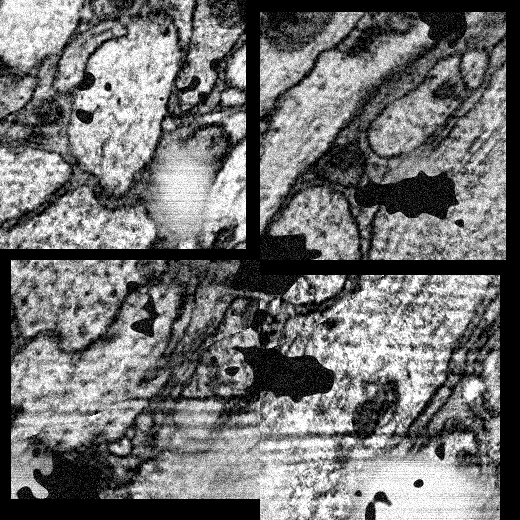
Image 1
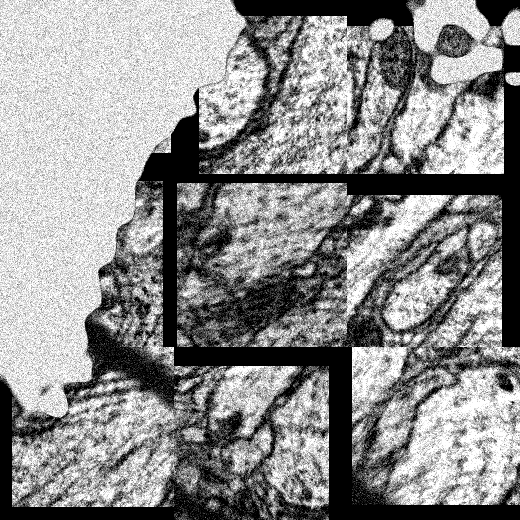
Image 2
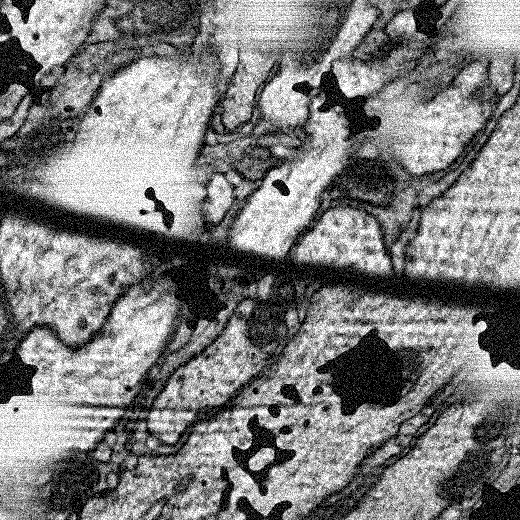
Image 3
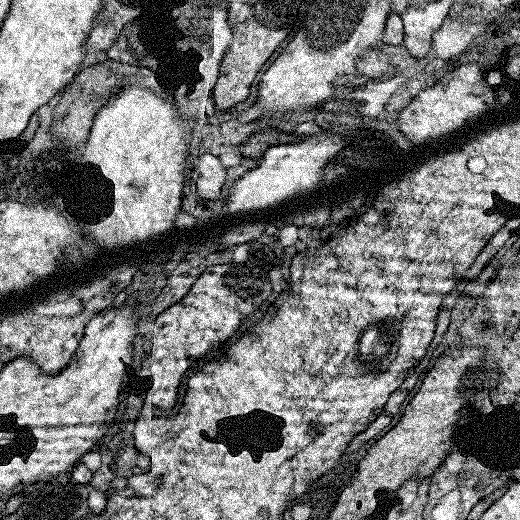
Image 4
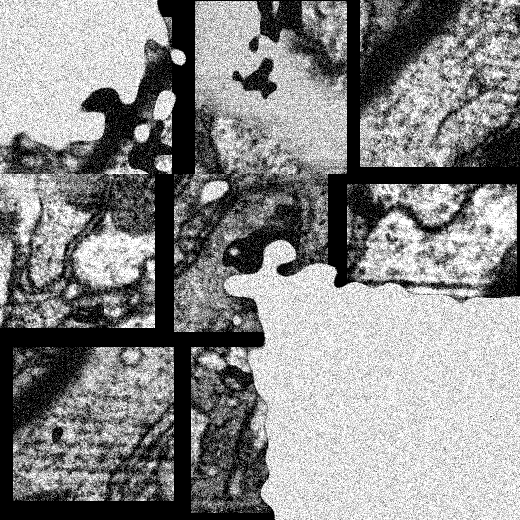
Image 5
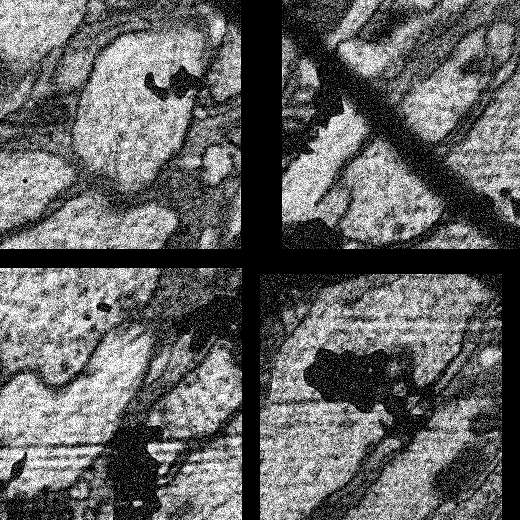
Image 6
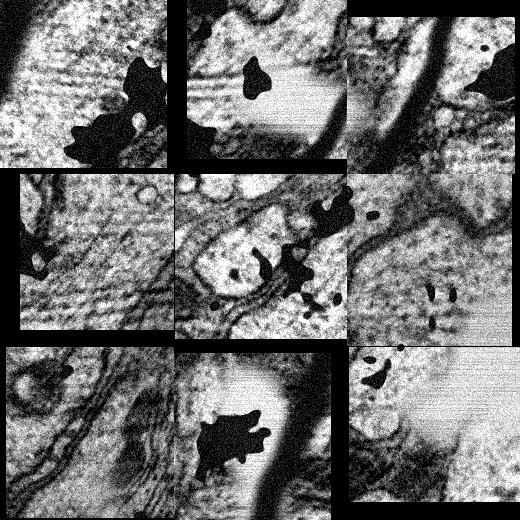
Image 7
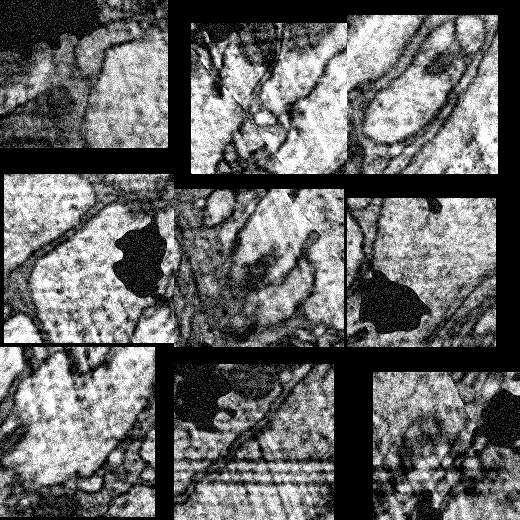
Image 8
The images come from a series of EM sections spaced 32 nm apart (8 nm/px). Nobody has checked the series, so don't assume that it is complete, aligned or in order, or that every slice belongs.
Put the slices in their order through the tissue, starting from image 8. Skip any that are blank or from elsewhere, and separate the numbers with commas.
8, 2, 1, 6, 3, 5, 4, 7

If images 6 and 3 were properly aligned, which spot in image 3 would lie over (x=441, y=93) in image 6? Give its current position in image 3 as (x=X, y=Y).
(x=447, y=117)

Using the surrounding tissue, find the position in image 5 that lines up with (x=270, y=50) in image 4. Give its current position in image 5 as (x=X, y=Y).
(x=76, y=228)

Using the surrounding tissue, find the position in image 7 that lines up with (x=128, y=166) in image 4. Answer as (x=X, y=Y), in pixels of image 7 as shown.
(x=496, y=475)

